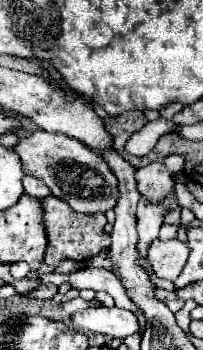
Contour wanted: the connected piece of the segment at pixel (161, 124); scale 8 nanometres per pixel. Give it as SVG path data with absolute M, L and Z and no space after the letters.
M163 118L150 121L129 138L126 142L125 150L134 156L145 156L154 148L162 135L174 130L175 126Z

